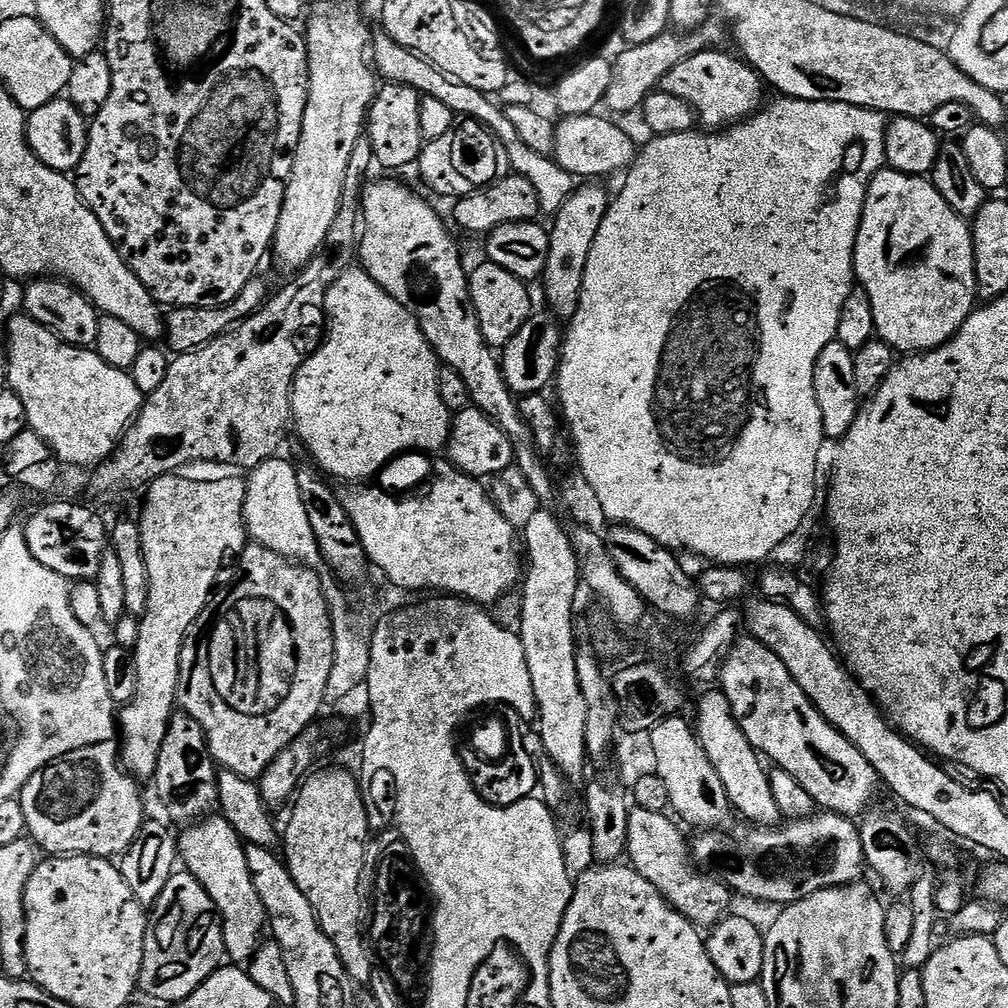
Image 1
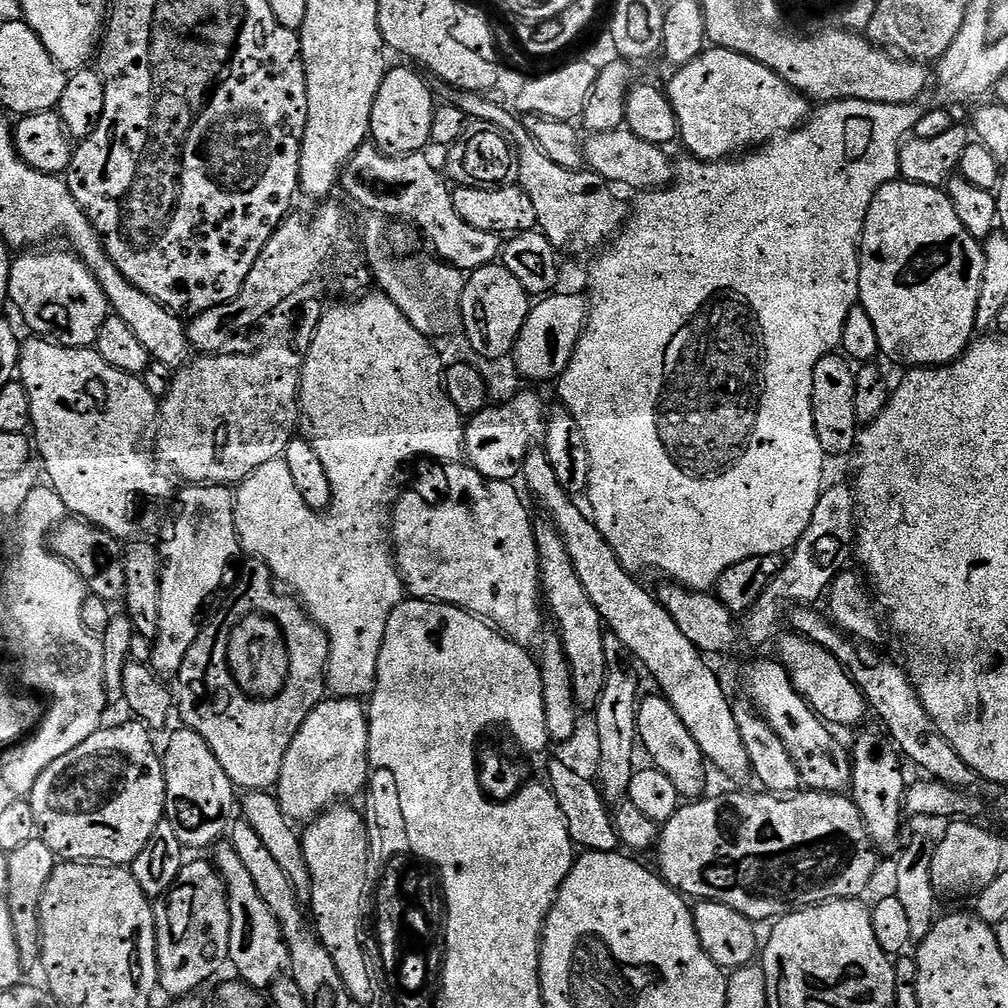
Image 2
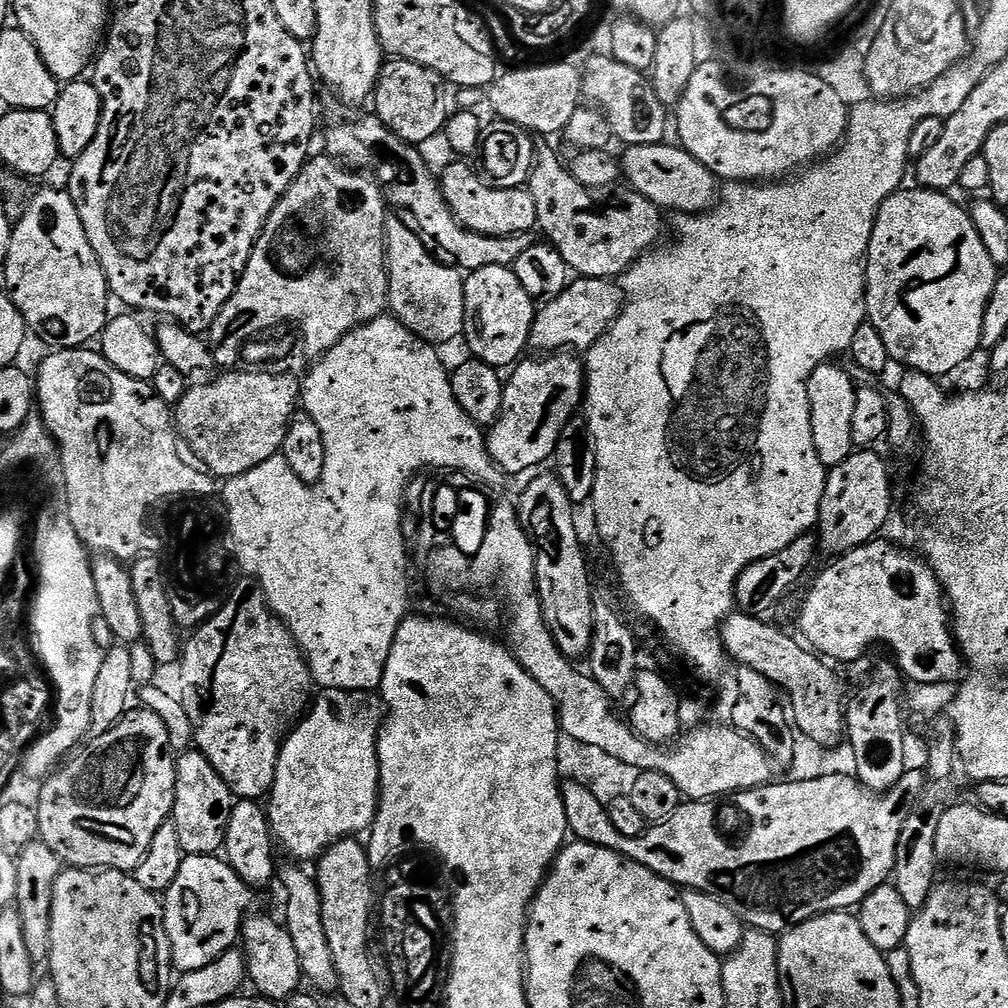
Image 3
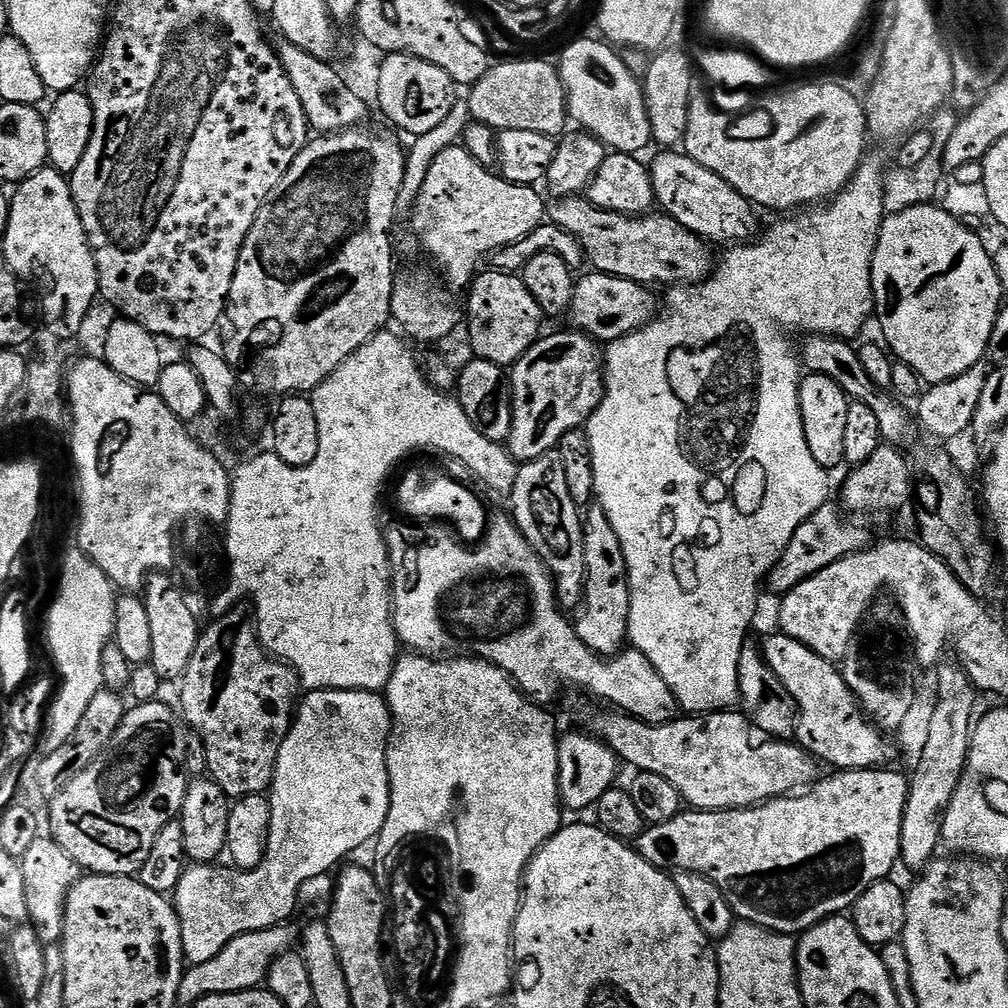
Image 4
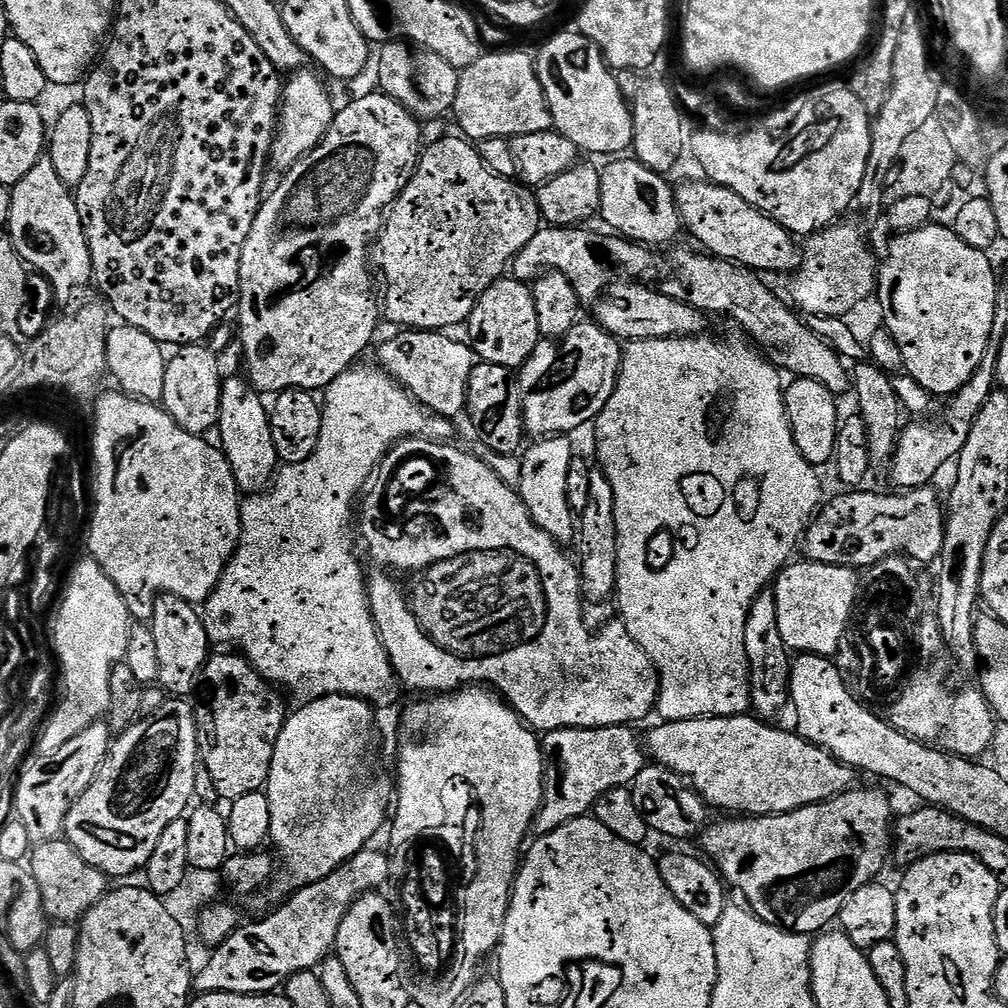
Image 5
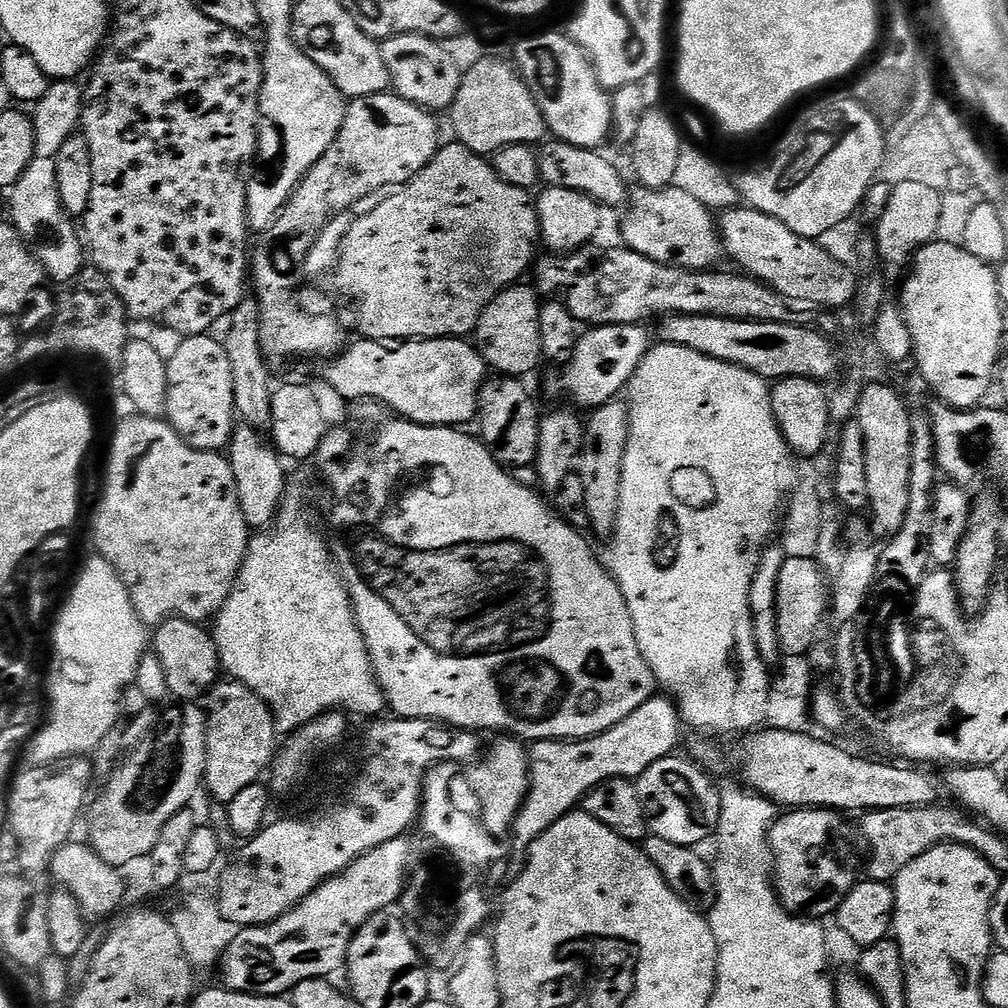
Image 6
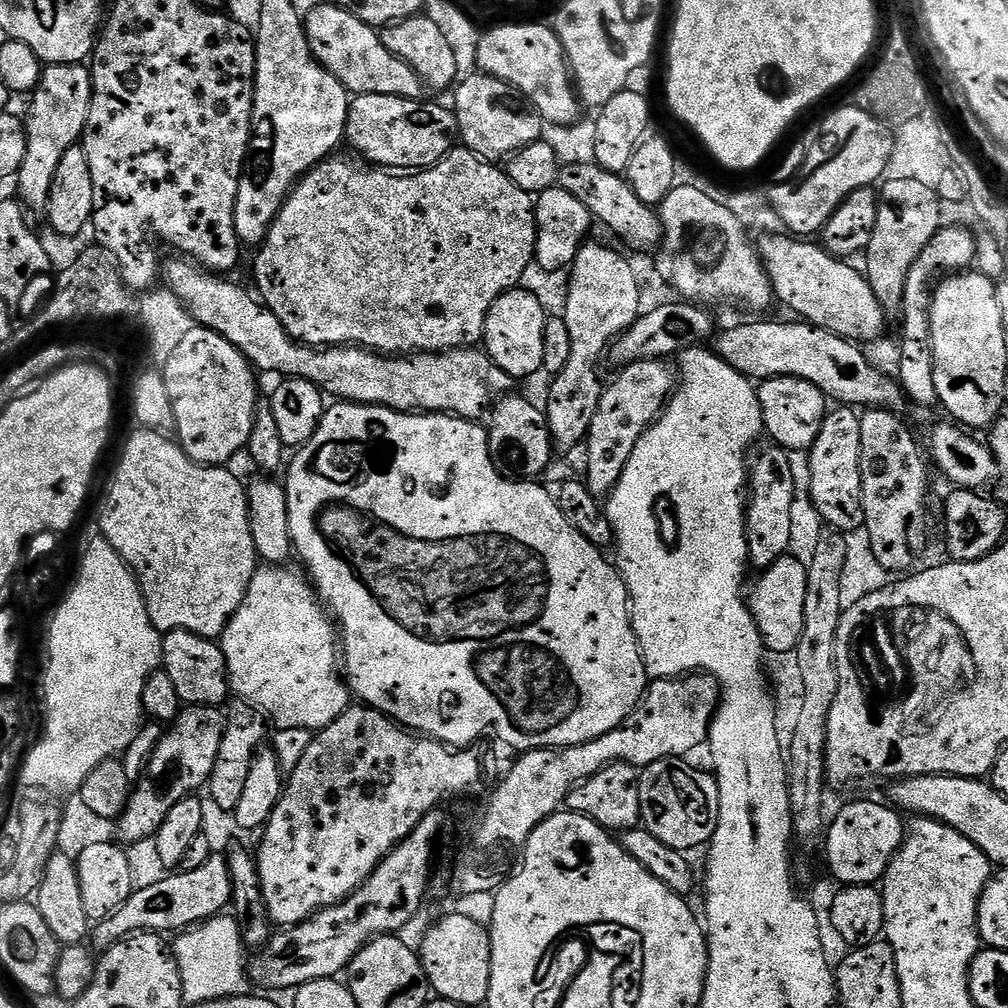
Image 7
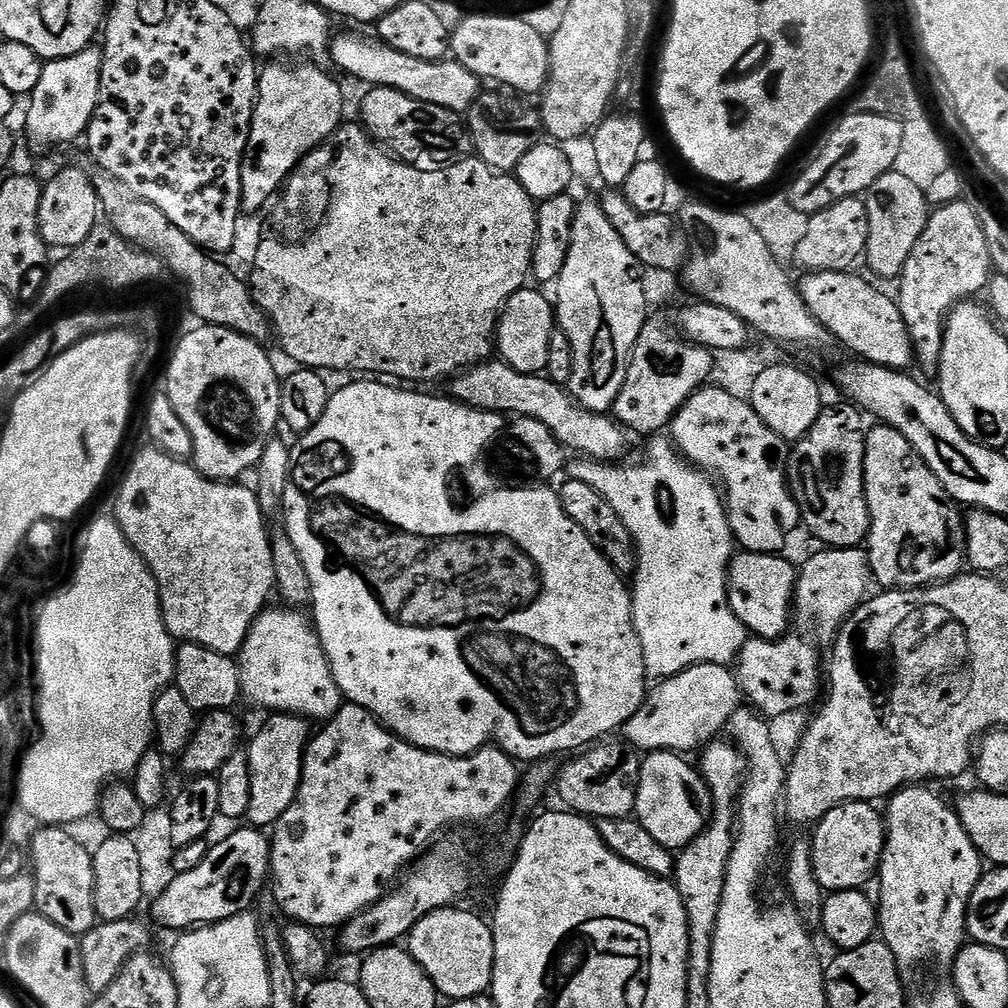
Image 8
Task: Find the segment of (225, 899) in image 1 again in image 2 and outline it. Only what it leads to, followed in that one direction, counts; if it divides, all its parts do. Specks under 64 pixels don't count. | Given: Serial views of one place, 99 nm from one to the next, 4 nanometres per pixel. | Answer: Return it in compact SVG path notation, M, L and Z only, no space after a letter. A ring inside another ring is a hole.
M221 842L215 845L216 860L214 867L224 879L228 890L228 909L230 910L230 946L228 958L231 967L236 967L235 975L253 990L268 990L277 980L289 971L290 961L288 947L282 934L282 926L278 918L266 906L262 894L258 894L258 886L254 886L254 878L246 871L242 858L233 850L231 843Z

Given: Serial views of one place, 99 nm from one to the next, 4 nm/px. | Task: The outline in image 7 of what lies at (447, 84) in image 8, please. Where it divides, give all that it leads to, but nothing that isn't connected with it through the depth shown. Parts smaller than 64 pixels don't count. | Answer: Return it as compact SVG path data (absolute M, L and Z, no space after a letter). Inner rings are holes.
M321 2L305 15L304 25L310 50L316 60L327 72L332 72L349 93L356 96L382 94L407 100L418 100L425 95L426 86L418 74L414 74L402 58L390 54L390 50L382 46L379 31L359 20L354 13L342 10L331 2Z

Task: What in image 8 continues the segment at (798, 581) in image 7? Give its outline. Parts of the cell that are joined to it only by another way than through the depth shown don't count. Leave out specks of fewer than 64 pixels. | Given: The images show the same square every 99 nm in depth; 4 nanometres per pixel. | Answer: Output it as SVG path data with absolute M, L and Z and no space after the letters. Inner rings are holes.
M737 551L728 565L728 605L753 637L778 640L790 628L790 613L794 608L797 565L783 560L783 555L771 552Z

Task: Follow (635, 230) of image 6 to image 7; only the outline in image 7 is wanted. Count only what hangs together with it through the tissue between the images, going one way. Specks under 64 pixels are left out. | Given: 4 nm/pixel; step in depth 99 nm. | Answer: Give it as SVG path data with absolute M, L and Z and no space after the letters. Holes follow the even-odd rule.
M693 186L673 188L672 193L658 206L660 224L664 228L664 238L660 241L656 256L656 268L660 276L677 292L677 297L688 302L712 304L741 304L752 312L764 312L774 304L772 283L766 274L764 264L753 237L742 222L724 206L711 198L706 198Z

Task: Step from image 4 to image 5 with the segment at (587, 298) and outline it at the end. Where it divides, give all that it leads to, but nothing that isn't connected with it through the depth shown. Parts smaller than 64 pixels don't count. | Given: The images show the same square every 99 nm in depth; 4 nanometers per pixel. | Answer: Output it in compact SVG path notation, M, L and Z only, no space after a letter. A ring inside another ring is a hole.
M616 282L599 301L600 327L621 342L641 340L671 340L673 338L700 338L705 335L709 317L699 312L687 299L675 300L664 292L655 292L652 286L640 282Z

